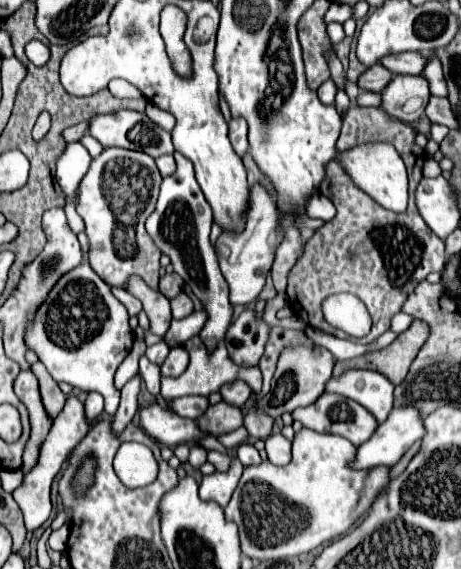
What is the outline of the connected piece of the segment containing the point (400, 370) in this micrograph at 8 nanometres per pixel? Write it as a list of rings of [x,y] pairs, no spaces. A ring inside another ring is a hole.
[[[414,320],[410,328],[402,334],[396,336],[396,340],[386,346],[384,350],[370,352],[364,356],[358,356],[354,360],[342,360],[336,362],[334,366],[334,376],[342,376],[342,372],[350,368],[360,368],[360,370],[376,370],[384,374],[392,384],[400,384],[406,376],[406,370],[410,368],[414,356],[418,354],[418,348],[426,342],[428,328],[422,324],[422,320]]]

